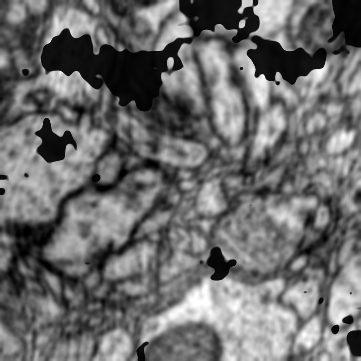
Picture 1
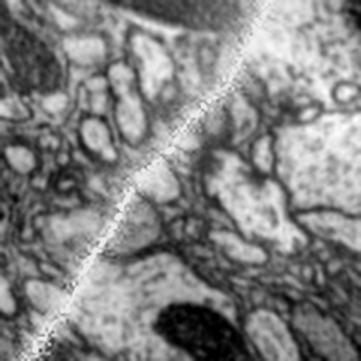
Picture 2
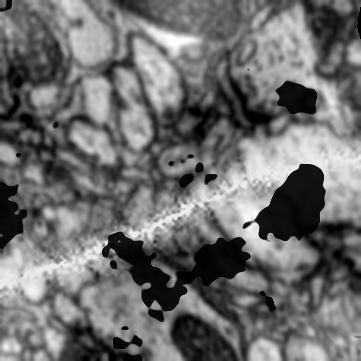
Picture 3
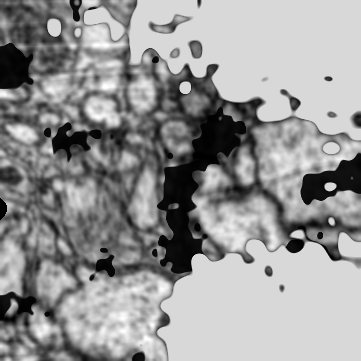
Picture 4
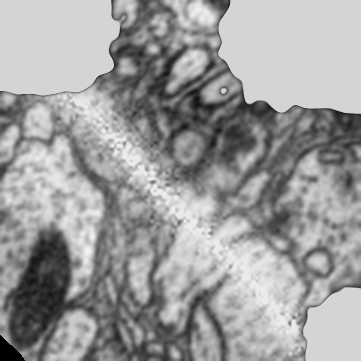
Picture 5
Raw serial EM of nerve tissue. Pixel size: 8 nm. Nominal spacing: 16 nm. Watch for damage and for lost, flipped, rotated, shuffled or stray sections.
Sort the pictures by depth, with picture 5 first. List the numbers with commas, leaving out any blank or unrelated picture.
5, 2, 4, 3, 1

